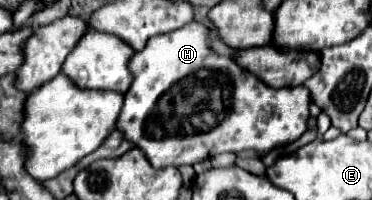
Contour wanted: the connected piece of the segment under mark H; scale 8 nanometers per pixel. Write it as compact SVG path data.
M189 22L169 34L153 36L145 50L133 56L129 70L133 70L133 86L125 94L125 106L117 120L117 130L141 148L157 170L181 164L193 166L225 152L237 154L241 150L255 150L259 156L265 156L273 148L299 140L307 128L311 104L309 90L305 86L271 88L233 62L233 58L215 54L209 46L209 28L201 22Z

